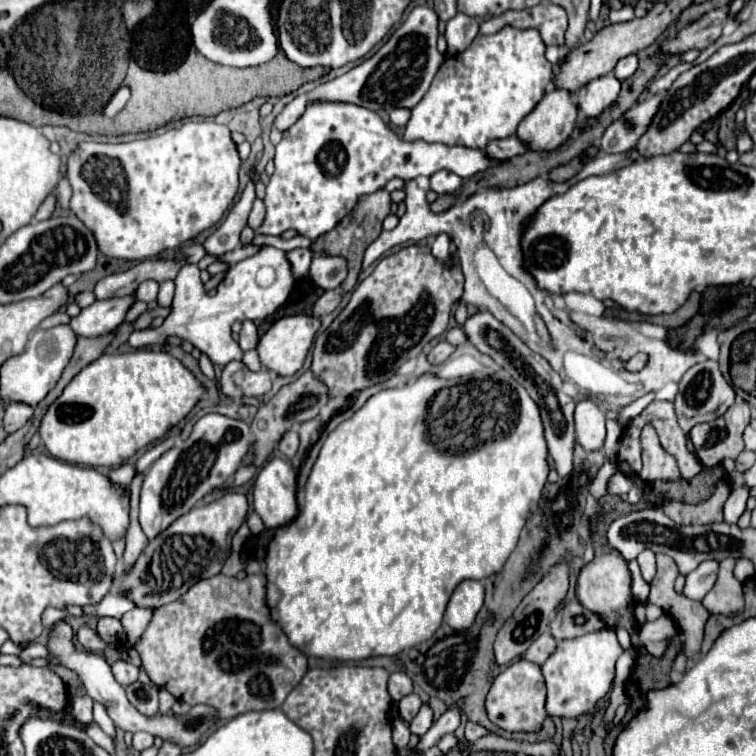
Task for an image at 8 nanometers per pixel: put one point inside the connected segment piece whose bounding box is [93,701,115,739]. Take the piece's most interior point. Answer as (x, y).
(100, 715)

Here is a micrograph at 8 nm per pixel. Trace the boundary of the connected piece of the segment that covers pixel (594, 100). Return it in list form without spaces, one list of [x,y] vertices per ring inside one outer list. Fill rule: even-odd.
[[[609,73],[609,75],[589,81],[585,87],[577,89],[575,99],[577,99],[579,109],[587,117],[597,117],[603,109],[607,109],[617,99],[619,89],[621,89],[621,81],[613,73]]]

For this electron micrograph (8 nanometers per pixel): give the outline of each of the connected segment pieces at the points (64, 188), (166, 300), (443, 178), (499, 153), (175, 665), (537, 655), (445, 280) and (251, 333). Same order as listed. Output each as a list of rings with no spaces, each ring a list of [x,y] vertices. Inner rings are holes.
[[[63,177],[55,189],[55,199],[57,199],[57,205],[61,205],[61,209],[69,209],[69,199],[71,199],[71,187],[69,187],[69,181]]]
[[[163,281],[163,283],[161,283],[161,287],[159,287],[157,305],[159,305],[159,307],[169,307],[169,305],[171,305],[171,301],[173,301],[173,291],[175,291],[173,281]]]
[[[437,171],[435,175],[431,175],[431,189],[439,195],[453,193],[461,185],[463,185],[463,179],[459,175],[453,175],[451,171]]]
[[[517,135],[507,137],[507,139],[499,139],[499,141],[491,141],[491,143],[485,147],[485,153],[487,153],[489,157],[495,157],[495,159],[511,159],[511,157],[523,155],[525,151],[529,151],[529,147],[527,147],[527,143],[521,141]]]
[[[219,573],[195,583],[181,595],[181,599],[155,611],[153,621],[135,649],[153,683],[161,689],[169,689],[171,695],[189,705],[203,703],[215,707],[219,719],[233,719],[247,711],[281,707],[291,689],[303,679],[309,665],[307,655],[293,647],[279,623],[271,619],[265,599],[265,573],[247,575],[243,581]]]
[[[543,633],[529,649],[527,653],[523,655],[525,659],[537,663],[537,665],[543,665],[545,659],[549,659],[549,655],[553,655],[553,651],[557,649],[557,641],[553,639],[551,633]]]
[[[409,245],[393,255],[387,255],[377,263],[373,273],[355,287],[347,307],[337,315],[337,319],[329,325],[329,329],[325,329],[315,337],[311,363],[313,375],[327,385],[329,399],[351,397],[361,389],[385,383],[387,379],[393,377],[393,373],[399,369],[401,363],[417,357],[431,339],[435,339],[447,329],[451,307],[459,301],[461,295],[463,295],[463,273],[457,257],[455,265],[447,269],[441,263],[437,263],[427,245]]]
[[[245,321],[243,329],[239,333],[239,347],[241,349],[255,349],[257,341],[259,341],[259,335],[257,335],[255,323],[253,321]]]

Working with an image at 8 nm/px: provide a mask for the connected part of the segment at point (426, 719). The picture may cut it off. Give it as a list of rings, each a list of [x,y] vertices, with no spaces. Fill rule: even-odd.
[[[423,703],[421,709],[419,709],[419,713],[415,715],[415,719],[411,721],[409,729],[411,729],[411,733],[415,733],[415,735],[421,737],[421,735],[425,735],[429,731],[431,725],[433,725],[433,709],[427,703]]]

